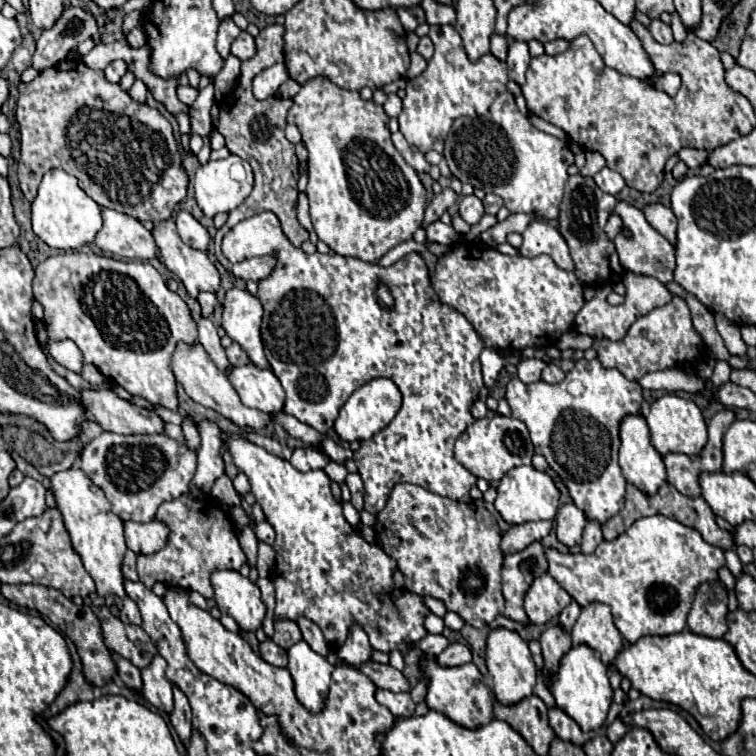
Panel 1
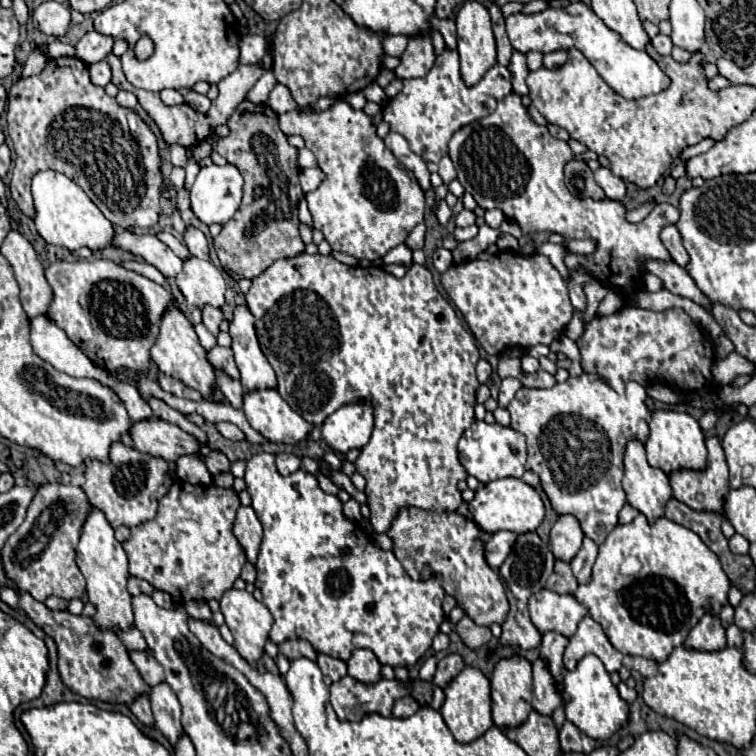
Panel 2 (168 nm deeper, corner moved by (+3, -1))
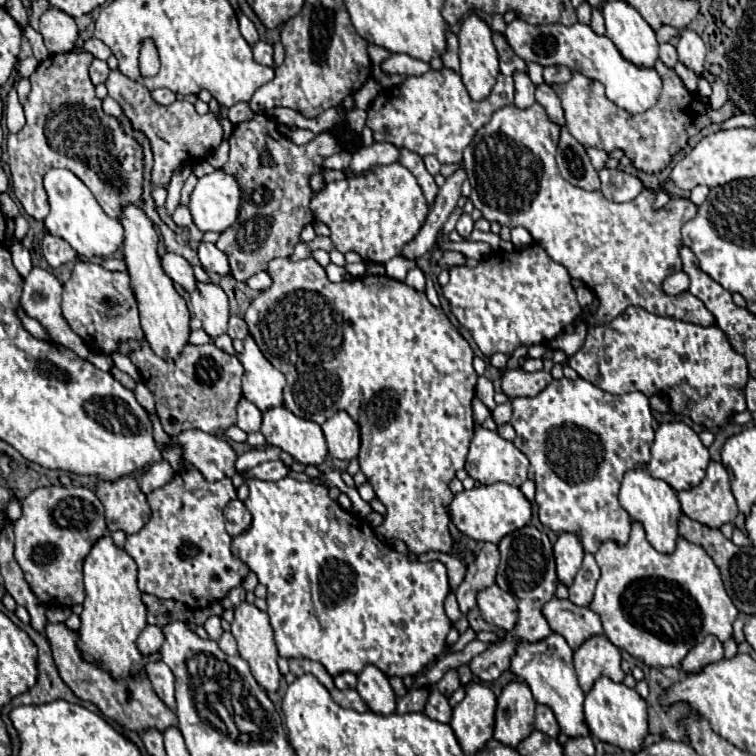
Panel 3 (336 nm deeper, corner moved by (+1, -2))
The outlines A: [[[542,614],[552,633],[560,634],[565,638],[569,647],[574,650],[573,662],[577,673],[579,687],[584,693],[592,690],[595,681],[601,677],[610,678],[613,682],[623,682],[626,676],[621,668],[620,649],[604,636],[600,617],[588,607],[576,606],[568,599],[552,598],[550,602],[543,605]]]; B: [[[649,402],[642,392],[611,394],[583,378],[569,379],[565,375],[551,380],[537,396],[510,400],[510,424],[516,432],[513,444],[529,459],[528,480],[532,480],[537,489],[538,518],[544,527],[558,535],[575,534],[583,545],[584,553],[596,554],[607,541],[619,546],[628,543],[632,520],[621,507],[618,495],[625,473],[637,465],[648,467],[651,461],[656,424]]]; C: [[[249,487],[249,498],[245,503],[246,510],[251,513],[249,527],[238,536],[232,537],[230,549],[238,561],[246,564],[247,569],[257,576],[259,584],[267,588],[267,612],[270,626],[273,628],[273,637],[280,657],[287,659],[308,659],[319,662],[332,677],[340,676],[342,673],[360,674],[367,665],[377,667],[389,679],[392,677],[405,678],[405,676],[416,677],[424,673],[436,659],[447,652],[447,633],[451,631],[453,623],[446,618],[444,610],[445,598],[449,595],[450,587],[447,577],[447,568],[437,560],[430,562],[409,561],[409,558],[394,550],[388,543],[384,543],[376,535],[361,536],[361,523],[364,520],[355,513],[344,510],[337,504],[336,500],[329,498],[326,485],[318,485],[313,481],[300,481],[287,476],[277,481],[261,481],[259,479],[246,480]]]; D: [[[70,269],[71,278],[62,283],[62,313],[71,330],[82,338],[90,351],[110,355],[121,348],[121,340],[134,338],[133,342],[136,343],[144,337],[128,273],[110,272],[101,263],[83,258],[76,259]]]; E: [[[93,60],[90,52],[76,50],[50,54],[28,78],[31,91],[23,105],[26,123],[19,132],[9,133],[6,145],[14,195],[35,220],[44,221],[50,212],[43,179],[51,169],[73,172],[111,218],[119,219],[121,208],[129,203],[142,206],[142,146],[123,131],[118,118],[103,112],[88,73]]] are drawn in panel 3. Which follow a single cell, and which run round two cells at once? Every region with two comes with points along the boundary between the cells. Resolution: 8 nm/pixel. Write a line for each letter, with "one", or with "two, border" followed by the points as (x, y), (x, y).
A: two, border (603, 635), (592, 635), (574, 651)
B: one
C: one
D: one
E: one

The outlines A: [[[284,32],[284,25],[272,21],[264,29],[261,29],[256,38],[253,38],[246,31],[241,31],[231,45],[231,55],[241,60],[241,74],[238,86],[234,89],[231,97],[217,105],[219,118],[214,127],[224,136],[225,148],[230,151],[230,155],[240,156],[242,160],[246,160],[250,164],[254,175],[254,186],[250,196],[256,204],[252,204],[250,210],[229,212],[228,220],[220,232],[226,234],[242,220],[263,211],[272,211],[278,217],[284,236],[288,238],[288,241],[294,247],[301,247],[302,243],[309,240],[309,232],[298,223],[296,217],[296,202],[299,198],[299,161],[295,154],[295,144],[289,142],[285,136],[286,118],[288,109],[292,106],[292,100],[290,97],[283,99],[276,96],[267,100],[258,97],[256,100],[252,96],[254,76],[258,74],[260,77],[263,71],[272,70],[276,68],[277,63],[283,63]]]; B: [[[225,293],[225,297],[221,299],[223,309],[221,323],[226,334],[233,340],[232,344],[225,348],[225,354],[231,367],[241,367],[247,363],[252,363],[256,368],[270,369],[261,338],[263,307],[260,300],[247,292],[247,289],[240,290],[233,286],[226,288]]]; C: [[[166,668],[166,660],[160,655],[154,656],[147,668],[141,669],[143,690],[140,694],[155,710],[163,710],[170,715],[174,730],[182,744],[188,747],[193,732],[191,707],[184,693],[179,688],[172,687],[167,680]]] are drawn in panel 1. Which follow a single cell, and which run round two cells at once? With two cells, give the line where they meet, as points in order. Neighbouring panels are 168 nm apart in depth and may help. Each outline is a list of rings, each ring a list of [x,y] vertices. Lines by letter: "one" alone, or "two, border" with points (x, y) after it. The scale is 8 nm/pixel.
A: two, border (254, 38), (255, 53), (241, 61)
B: two, border (233, 342), (235, 341), (245, 351), (249, 362)
C: two, border (173, 687), (173, 707), (169, 714)

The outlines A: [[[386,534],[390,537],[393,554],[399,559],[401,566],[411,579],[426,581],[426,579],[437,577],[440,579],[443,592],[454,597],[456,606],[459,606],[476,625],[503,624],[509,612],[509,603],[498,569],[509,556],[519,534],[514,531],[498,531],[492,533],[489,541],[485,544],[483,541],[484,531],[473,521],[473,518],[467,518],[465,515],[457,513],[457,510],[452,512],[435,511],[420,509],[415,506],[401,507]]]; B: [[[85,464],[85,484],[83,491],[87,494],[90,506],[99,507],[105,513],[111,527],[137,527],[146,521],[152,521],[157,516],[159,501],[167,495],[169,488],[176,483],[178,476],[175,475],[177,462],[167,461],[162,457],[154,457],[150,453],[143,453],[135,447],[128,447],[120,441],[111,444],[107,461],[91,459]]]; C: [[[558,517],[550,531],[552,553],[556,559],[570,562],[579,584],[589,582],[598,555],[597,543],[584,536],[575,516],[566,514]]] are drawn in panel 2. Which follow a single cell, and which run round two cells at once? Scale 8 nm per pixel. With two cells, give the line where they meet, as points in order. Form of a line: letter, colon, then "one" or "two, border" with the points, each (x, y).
A: two, border (485, 544), (485, 559), (497, 570)
B: one
C: two, border (584, 536), (578, 551), (570, 561)

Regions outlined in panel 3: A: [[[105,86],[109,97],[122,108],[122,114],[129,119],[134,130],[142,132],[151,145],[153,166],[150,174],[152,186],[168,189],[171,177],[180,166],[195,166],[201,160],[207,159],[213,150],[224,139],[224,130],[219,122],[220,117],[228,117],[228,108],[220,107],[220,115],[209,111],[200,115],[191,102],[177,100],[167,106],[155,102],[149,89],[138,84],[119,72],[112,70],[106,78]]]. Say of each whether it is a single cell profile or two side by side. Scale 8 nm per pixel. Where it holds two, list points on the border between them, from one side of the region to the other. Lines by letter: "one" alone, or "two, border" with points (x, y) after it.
A: one

